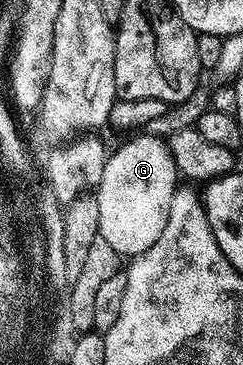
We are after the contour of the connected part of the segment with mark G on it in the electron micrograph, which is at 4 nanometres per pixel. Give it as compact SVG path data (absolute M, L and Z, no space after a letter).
M151 134L134 135L133 137L137 137L127 141L116 152L114 149L108 155L95 196L97 206L101 210L99 236L105 238L105 242L109 242L109 246L113 246L113 250L117 250L120 258L139 256L145 250L149 250L149 246L153 246L153 242L157 242L157 238L161 238L161 230L165 230L165 222L169 218L169 202L177 187L177 181L175 181L177 171L168 145L158 135L147 135Z

